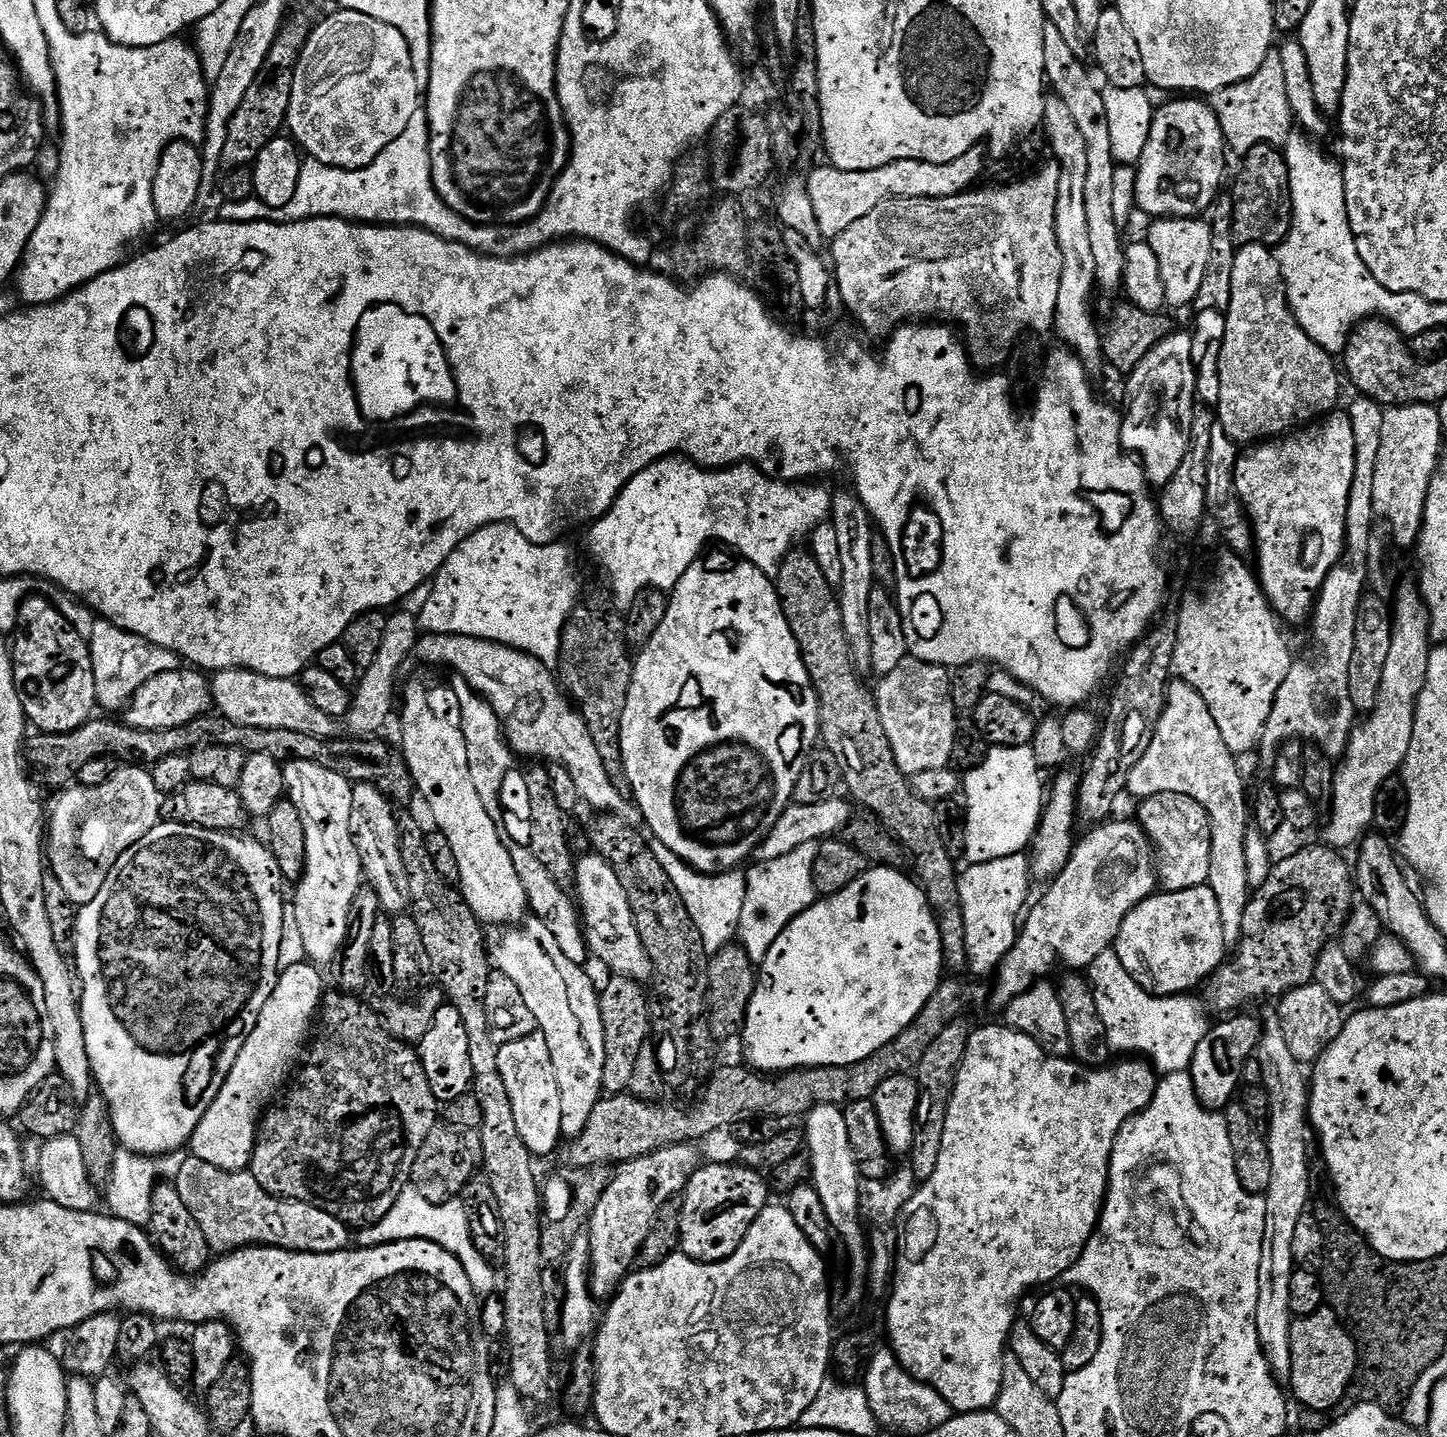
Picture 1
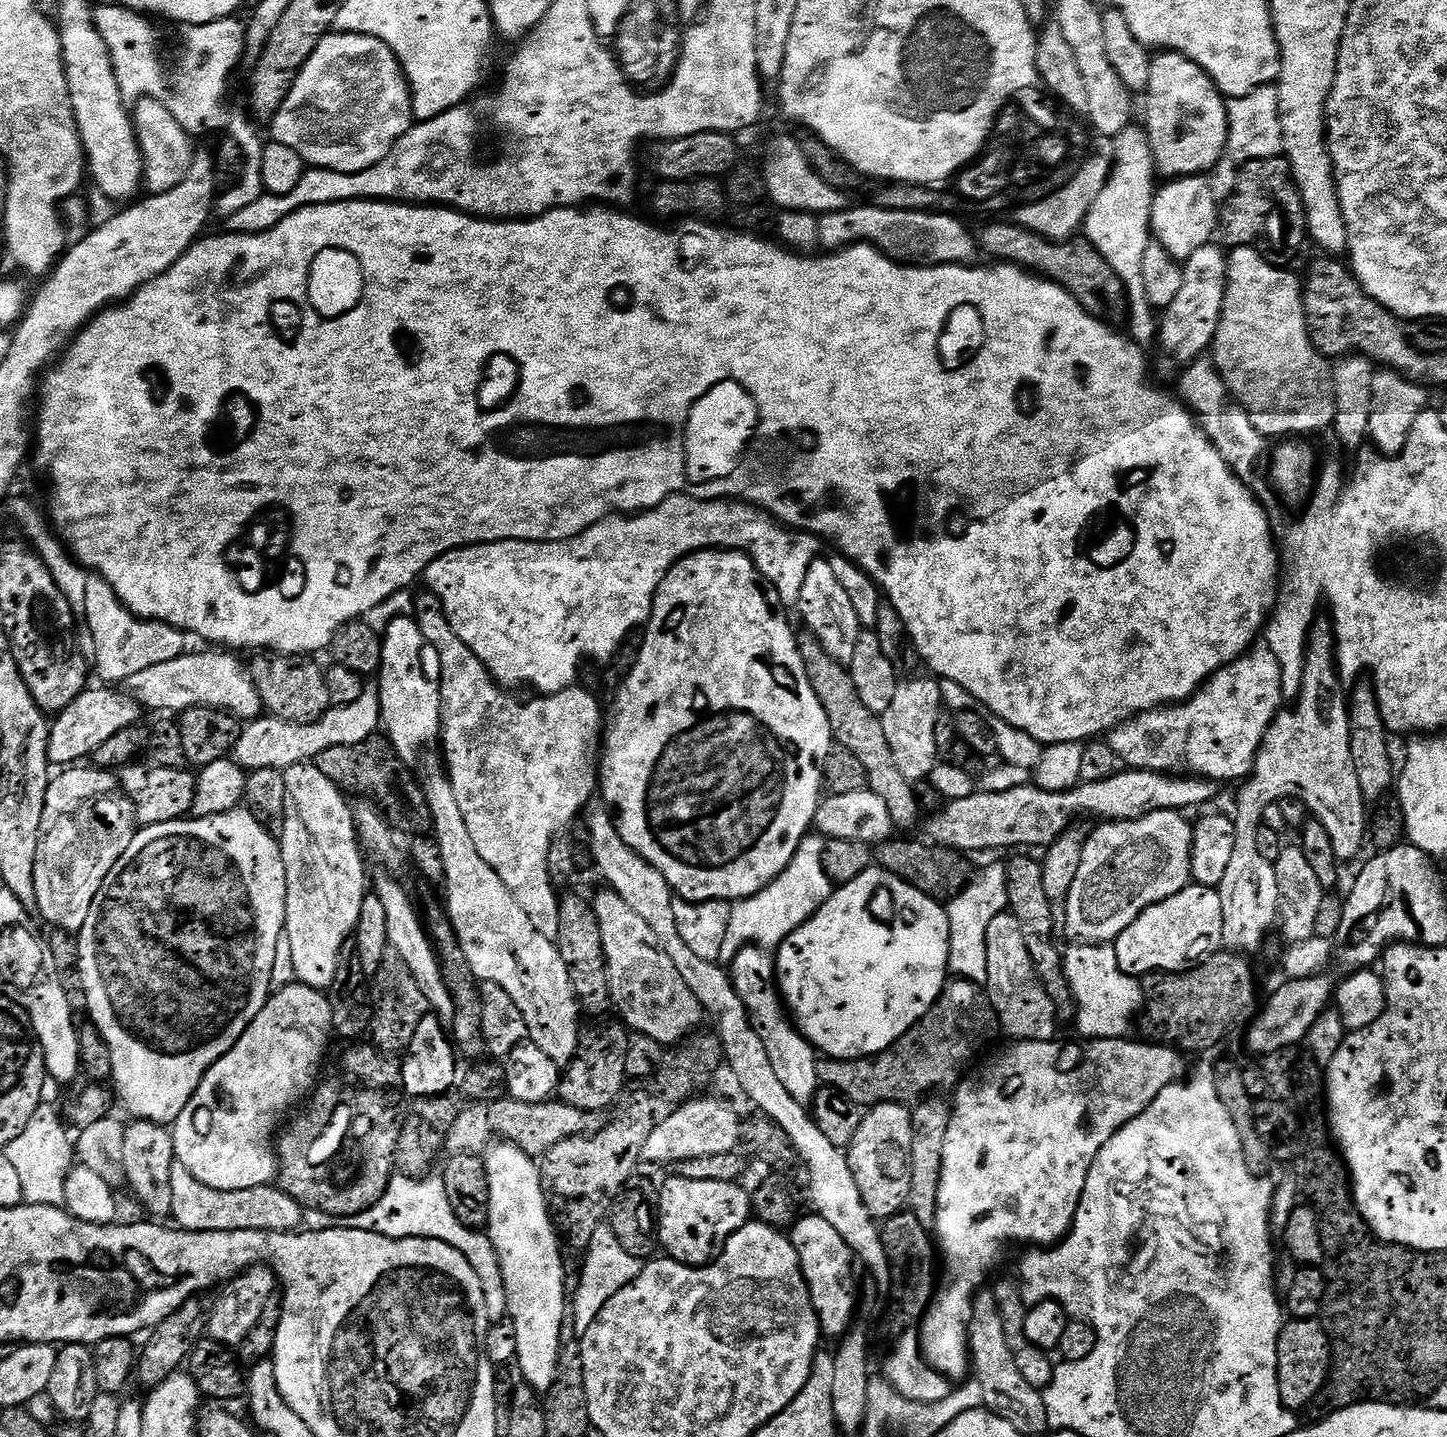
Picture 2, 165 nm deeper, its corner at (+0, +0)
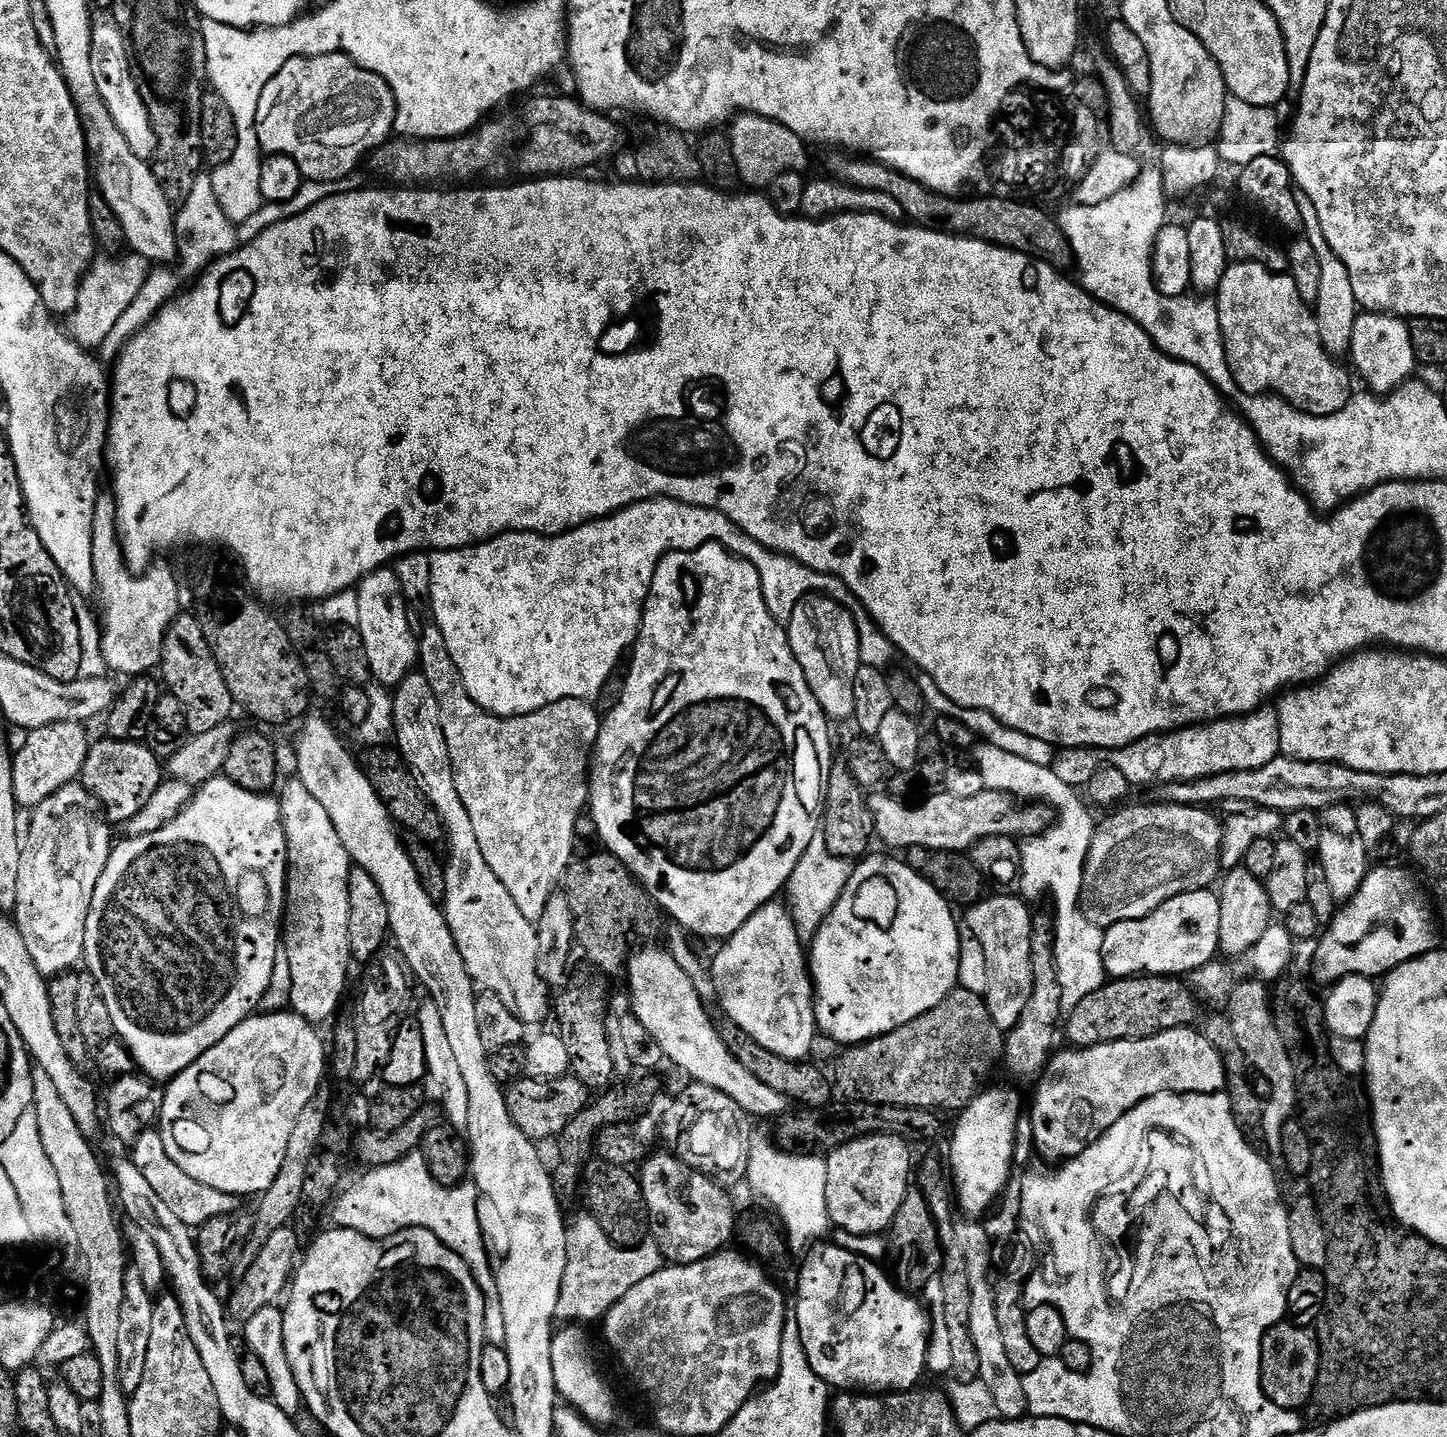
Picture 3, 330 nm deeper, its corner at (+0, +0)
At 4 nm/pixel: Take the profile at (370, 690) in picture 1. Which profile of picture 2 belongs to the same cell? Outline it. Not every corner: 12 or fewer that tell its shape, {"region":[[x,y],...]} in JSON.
{"region":[[380,693],[333,706],[321,720],[247,721],[234,759],[245,770],[315,761],[330,746],[377,735]]}

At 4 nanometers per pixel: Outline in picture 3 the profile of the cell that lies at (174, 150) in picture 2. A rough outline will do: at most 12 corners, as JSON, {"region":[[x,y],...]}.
{"region":[[93,25],[99,93],[130,150],[151,161],[156,134],[127,39]]}

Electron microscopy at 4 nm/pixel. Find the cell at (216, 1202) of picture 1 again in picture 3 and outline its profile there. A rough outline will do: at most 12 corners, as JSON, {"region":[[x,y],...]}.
{"region":[[159,1131],[142,1132],[131,1162],[171,1212],[196,1230],[241,1211],[241,1197],[190,1178]]}

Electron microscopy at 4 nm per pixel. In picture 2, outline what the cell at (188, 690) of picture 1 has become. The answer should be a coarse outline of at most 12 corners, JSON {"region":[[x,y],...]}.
{"region":[[89,686],[51,721],[49,765],[84,762],[142,705]]}

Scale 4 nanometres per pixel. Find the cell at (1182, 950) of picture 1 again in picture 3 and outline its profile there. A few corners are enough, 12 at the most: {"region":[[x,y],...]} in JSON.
{"region":[[1178,894],[1105,931],[1112,978],[1180,978],[1217,959],[1220,897]]}

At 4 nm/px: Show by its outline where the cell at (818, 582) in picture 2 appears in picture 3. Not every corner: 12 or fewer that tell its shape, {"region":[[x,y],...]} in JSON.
{"region":[[826,595],[794,606],[786,631],[832,722],[855,714],[861,666],[851,613]]}

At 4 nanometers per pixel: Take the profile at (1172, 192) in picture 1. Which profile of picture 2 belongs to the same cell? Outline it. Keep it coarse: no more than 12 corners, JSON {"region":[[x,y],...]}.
{"region":[[1181,52],[1152,61],[1146,131],[1161,177],[1226,156],[1228,106]]}

